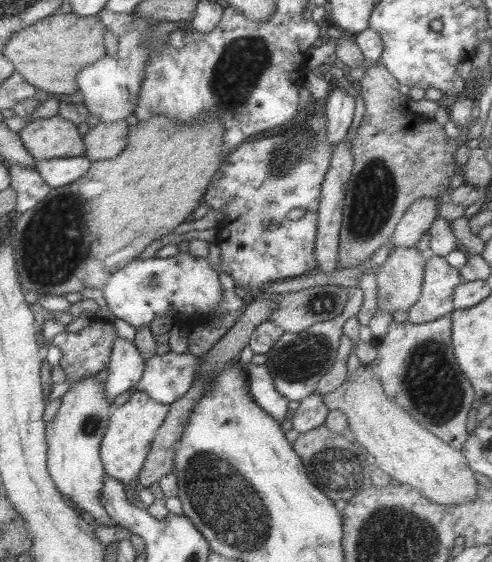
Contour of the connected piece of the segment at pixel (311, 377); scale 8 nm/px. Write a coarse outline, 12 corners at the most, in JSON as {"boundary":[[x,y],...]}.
{"boundary":[[348,287],[343,312],[265,353],[275,390],[289,400],[316,392],[331,368],[341,326],[363,300]]}

